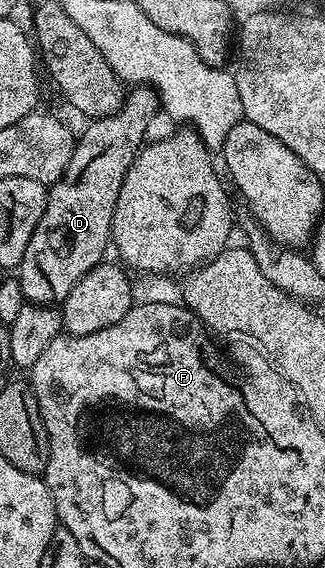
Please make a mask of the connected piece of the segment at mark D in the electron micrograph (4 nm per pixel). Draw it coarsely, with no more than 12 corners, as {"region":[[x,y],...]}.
{"region":[[136,85],[79,132],[18,268],[63,304],[105,262],[122,181],[160,110]]}

